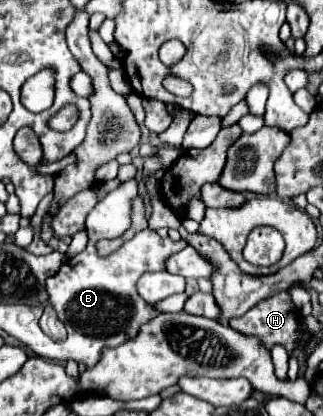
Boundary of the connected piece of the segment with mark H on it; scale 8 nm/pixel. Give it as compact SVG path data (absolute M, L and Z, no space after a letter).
M282 291L270 299L264 299L246 315L230 319L230 327L244 335L260 337L268 349L272 349L274 343L282 343L292 353L294 339L298 335L298 319L298 311L294 309L288 291Z

